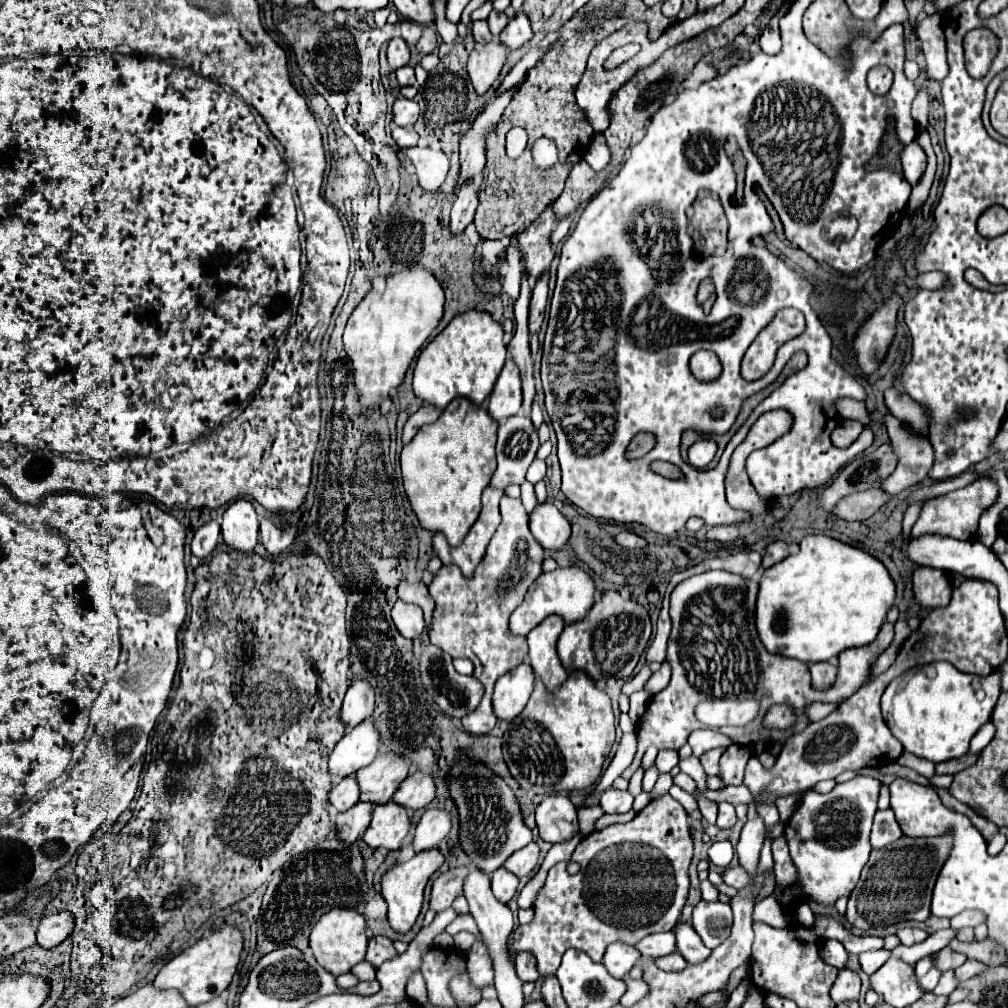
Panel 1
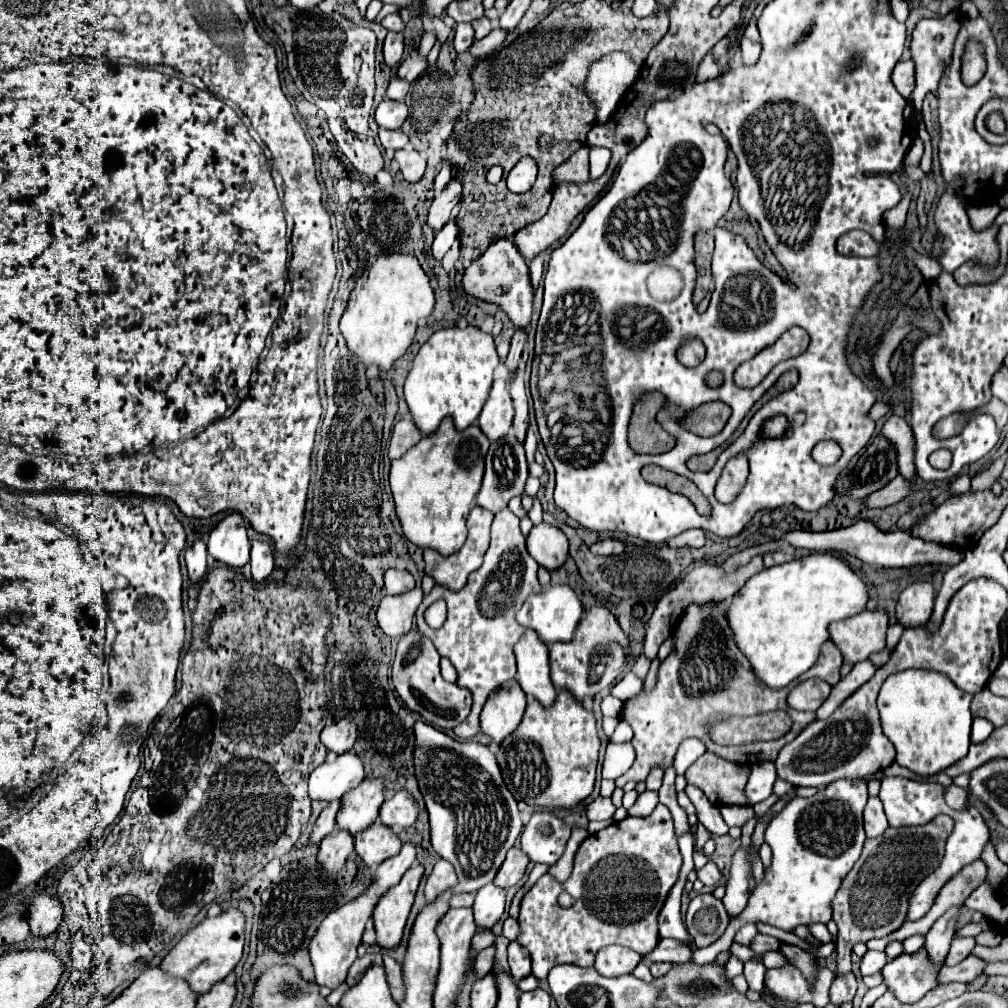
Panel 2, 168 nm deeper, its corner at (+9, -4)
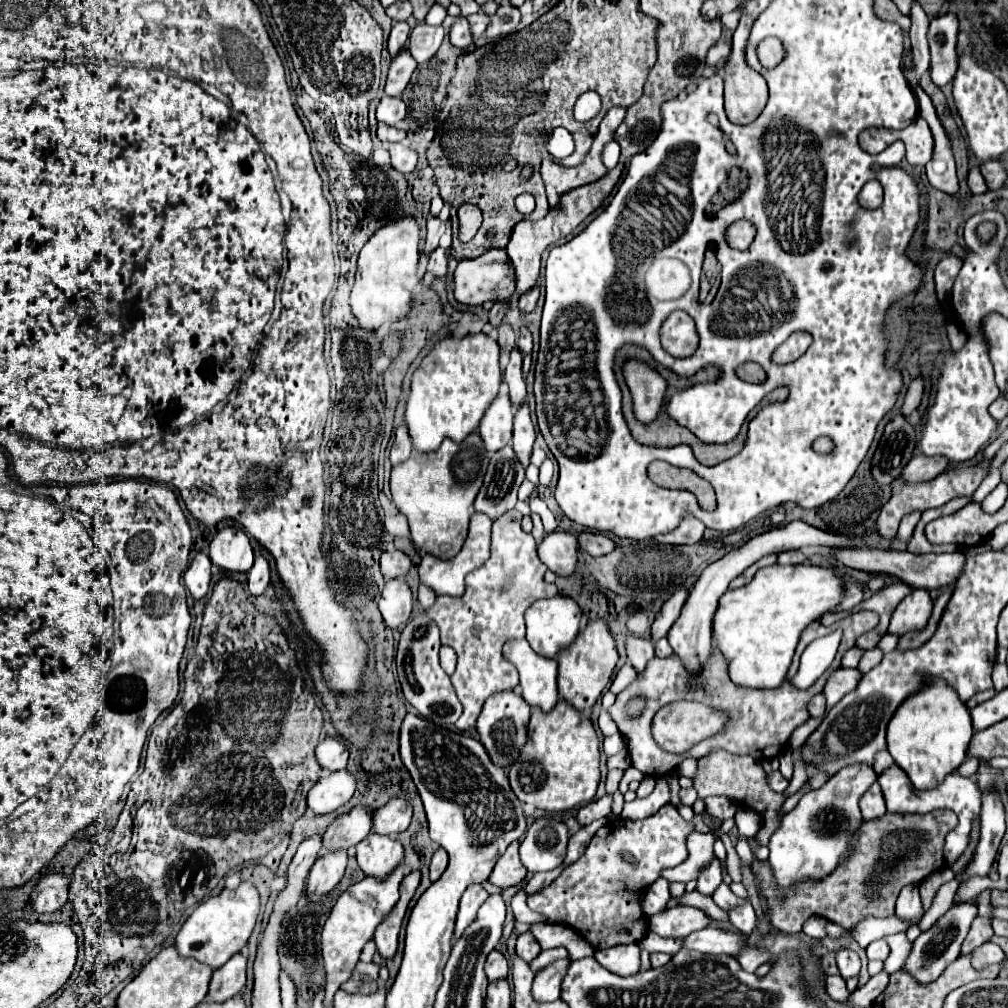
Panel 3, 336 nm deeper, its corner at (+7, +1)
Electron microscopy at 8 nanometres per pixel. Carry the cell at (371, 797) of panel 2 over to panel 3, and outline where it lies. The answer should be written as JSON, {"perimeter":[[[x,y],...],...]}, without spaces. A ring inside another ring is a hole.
{"perimeter":[[[354,807],[338,817],[322,835],[326,851],[338,851],[358,845],[372,829],[372,813],[366,807]]]}

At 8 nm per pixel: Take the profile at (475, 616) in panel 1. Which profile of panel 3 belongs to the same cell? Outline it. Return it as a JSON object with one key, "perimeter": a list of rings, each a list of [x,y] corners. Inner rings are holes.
{"perimeter":[[[506,511],[492,525],[490,559],[466,577],[466,593],[462,597],[442,595],[428,609],[428,615],[438,623],[442,645],[448,645],[458,655],[456,671],[452,673],[454,691],[464,707],[456,727],[466,731],[476,725],[484,701],[500,691],[512,691],[518,685],[518,671],[502,657],[502,645],[510,639],[520,639],[526,633],[524,613],[536,599],[558,595],[556,585],[546,585],[546,565],[536,555],[536,541],[520,527],[522,513]]]}

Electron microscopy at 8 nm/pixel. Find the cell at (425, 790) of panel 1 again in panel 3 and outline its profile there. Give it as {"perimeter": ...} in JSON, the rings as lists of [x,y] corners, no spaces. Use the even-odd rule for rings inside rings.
{"perimeter":[[[398,797],[398,799],[390,799],[384,807],[374,811],[372,827],[376,833],[392,837],[406,831],[410,819],[412,819],[412,805],[406,799]]]}

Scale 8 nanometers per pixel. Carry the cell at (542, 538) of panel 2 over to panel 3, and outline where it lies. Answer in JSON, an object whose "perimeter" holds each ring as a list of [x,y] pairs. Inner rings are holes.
{"perimeter":[[[554,531],[538,545],[538,557],[558,577],[570,577],[578,565],[578,541],[566,531]]]}

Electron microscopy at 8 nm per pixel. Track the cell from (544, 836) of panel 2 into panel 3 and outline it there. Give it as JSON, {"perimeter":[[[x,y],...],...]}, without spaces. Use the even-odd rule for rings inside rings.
{"perimeter":[[[540,817],[520,843],[520,859],[530,873],[552,871],[562,865],[568,845],[568,829],[562,821]]]}

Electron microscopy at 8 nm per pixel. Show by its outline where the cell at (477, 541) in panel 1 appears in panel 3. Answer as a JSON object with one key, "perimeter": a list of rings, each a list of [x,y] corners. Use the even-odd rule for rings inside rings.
{"perimeter":[[[474,513],[470,517],[470,531],[468,531],[468,539],[464,543],[464,547],[460,549],[460,553],[448,561],[442,561],[434,555],[424,555],[422,563],[420,563],[420,583],[424,583],[426,587],[430,587],[436,595],[452,595],[452,597],[462,597],[464,595],[464,577],[482,567],[482,563],[486,563],[486,559],[490,557],[490,529],[492,529],[492,521],[488,515],[482,513]]]}

